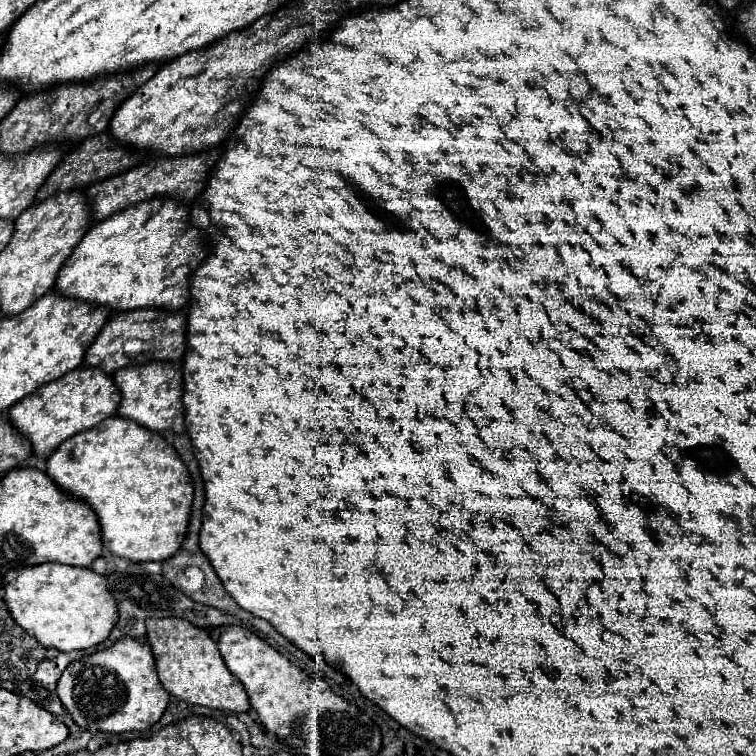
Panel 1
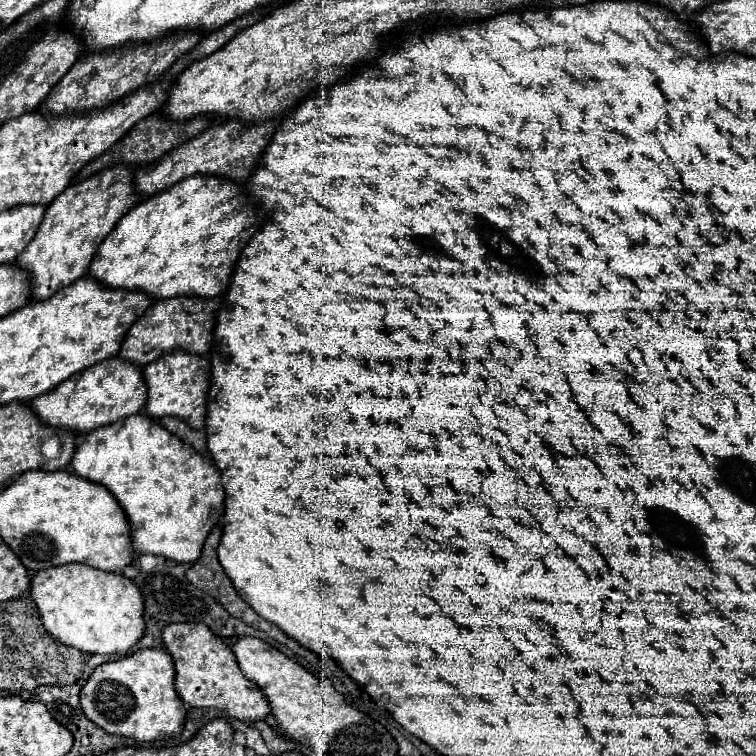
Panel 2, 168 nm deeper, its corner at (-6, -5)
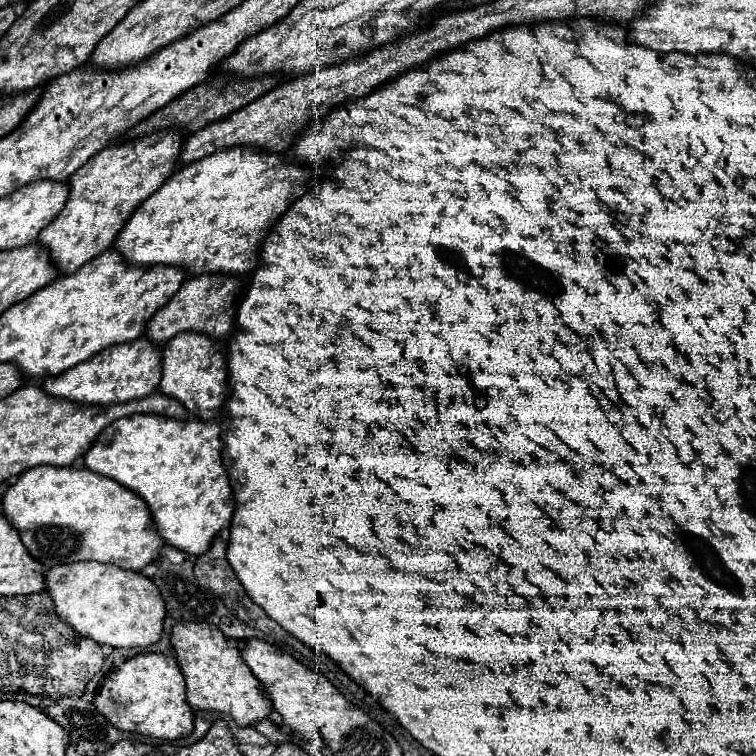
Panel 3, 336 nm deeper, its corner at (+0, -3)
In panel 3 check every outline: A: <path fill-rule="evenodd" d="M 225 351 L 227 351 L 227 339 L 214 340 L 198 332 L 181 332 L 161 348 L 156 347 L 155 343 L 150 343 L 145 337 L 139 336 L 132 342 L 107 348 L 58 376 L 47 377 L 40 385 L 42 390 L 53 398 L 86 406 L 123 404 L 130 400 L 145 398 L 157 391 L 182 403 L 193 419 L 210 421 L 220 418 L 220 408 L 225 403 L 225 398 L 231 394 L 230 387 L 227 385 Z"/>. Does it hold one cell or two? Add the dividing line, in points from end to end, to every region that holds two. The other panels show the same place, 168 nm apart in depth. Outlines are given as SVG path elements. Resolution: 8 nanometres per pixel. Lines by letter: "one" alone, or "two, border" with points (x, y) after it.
A: two, border (161, 348), (160, 376), (155, 388), (156, 390)

